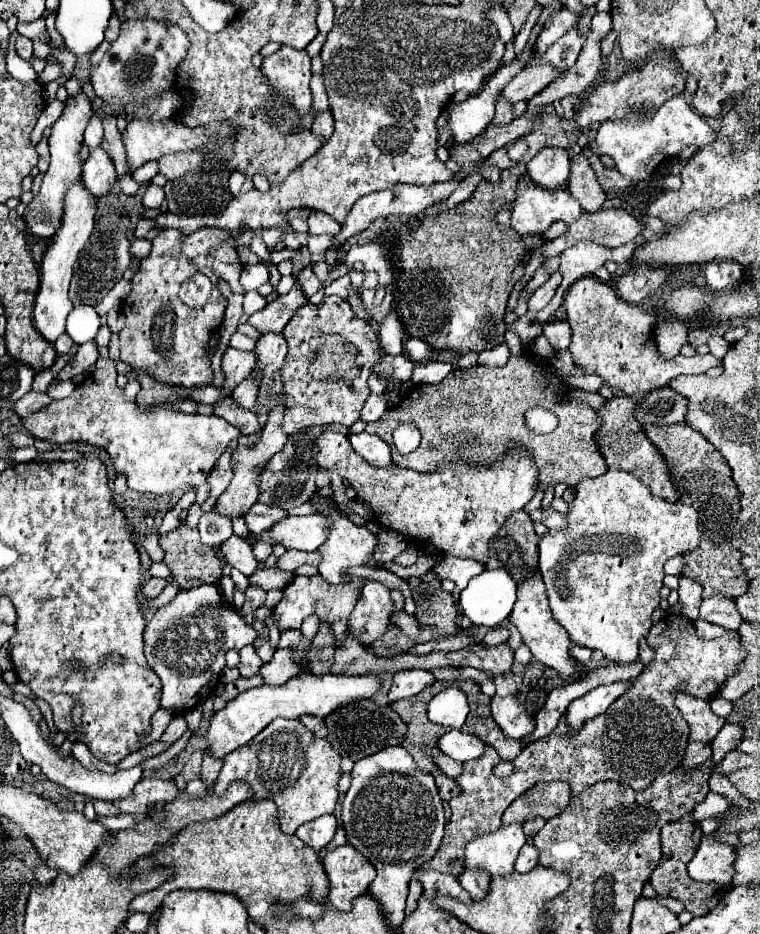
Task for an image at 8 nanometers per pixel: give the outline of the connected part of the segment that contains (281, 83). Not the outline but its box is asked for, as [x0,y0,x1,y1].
[262,46,312,116]

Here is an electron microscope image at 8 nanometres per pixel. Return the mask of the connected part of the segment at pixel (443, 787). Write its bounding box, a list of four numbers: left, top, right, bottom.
[426,772,458,802]

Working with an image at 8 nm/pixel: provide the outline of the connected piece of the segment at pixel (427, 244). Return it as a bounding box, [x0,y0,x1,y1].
[394,170,530,354]

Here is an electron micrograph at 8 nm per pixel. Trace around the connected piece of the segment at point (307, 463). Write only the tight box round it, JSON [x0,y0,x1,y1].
[260,426,324,510]

